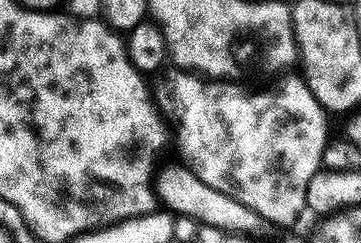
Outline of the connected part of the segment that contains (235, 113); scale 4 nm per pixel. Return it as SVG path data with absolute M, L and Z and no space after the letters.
M188 70L172 71L158 82L157 88L155 84L155 103L157 111L161 113L162 117L171 122L171 124L173 120L174 126L177 127L177 148L181 151L182 158L185 159L182 160L184 167L191 172L201 172L201 176L205 176L205 182L207 182L207 186L211 186L211 190L225 188L223 194L233 192L231 198L241 196L243 206L255 210L255 214L267 218L267 222L271 222L274 226L295 223L300 218L301 212L306 211L305 195L307 194L307 185L311 182L311 178L316 172L322 171L323 150L331 139L331 133L329 133L330 117L315 98L315 94L306 86L304 79L285 80L278 88L269 88L266 92L241 92L240 86L237 85L240 83L237 82L214 82L212 79L202 78L200 75Z

